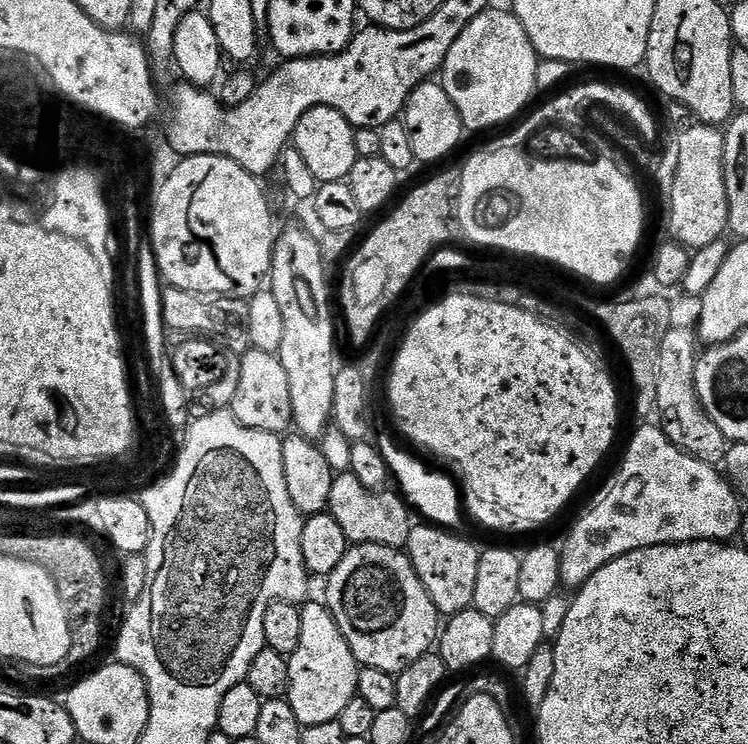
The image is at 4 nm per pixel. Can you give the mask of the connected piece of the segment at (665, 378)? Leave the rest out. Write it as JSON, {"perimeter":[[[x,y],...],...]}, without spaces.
{"perimeter":[[[673,326],[662,338],[662,348],[658,350],[658,390],[655,411],[660,412],[658,426],[686,454],[702,462],[716,466],[728,453],[729,441],[718,430],[718,425],[702,406],[696,389],[696,362],[698,359],[698,336],[688,328]]]}

